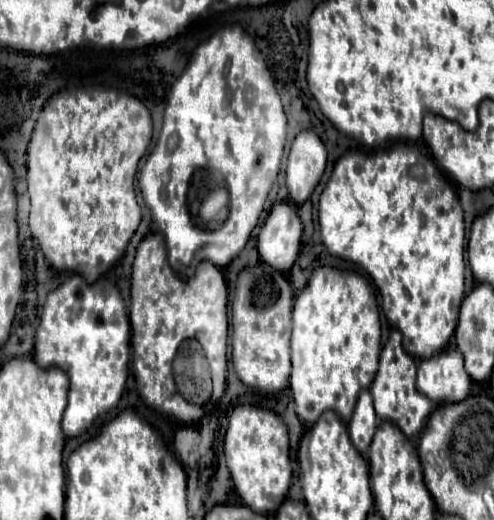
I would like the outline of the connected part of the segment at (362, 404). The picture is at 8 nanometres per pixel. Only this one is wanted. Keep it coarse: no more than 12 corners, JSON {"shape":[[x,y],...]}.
{"shape":[[366,388],[348,424],[350,440],[366,454],[378,416]]}

